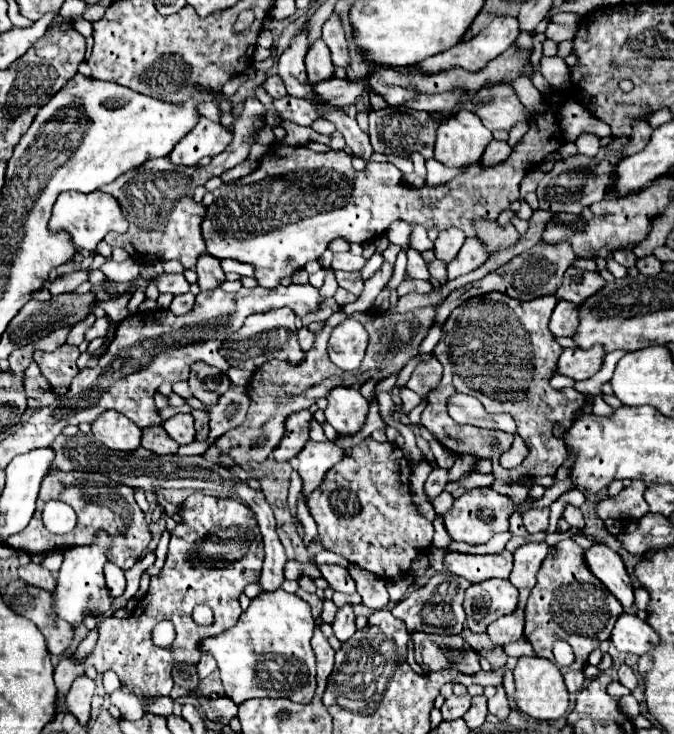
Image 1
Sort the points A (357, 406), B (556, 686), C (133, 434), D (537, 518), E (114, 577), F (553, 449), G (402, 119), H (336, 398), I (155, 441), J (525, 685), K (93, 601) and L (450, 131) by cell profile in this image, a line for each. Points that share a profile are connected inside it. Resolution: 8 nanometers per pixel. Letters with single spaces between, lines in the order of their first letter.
A H
B J
C
D
E
F
G
I
K
L

